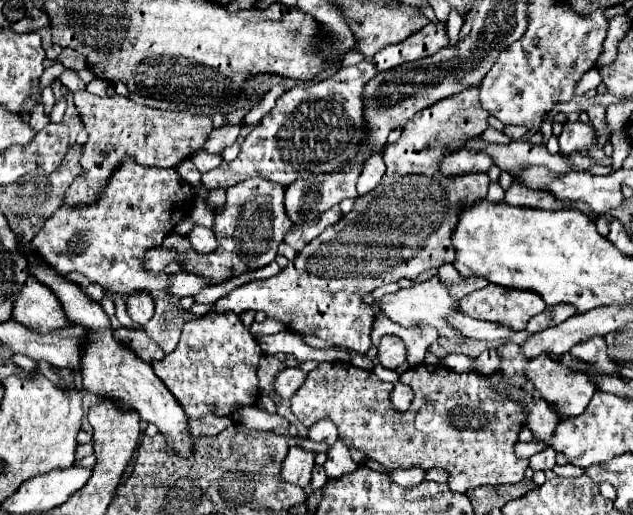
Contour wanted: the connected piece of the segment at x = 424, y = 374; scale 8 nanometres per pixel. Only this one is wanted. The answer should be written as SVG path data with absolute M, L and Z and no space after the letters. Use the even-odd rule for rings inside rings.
M319 362L319 366L307 374L303 386L293 394L291 410L307 428L321 418L333 420L345 446L361 450L369 460L375 460L387 468L443 468L449 474L449 488L453 492L467 492L469 488L483 484L499 486L521 482L529 460L517 458L513 446L519 442L519 432L525 424L525 410L517 400L509 400L501 392L493 390L485 378L485 374L477 372L457 374L443 366L417 364L399 376L399 382L413 388L413 404L407 412L395 412L389 400L395 386L393 382L381 382L373 372L355 368L349 362Z

